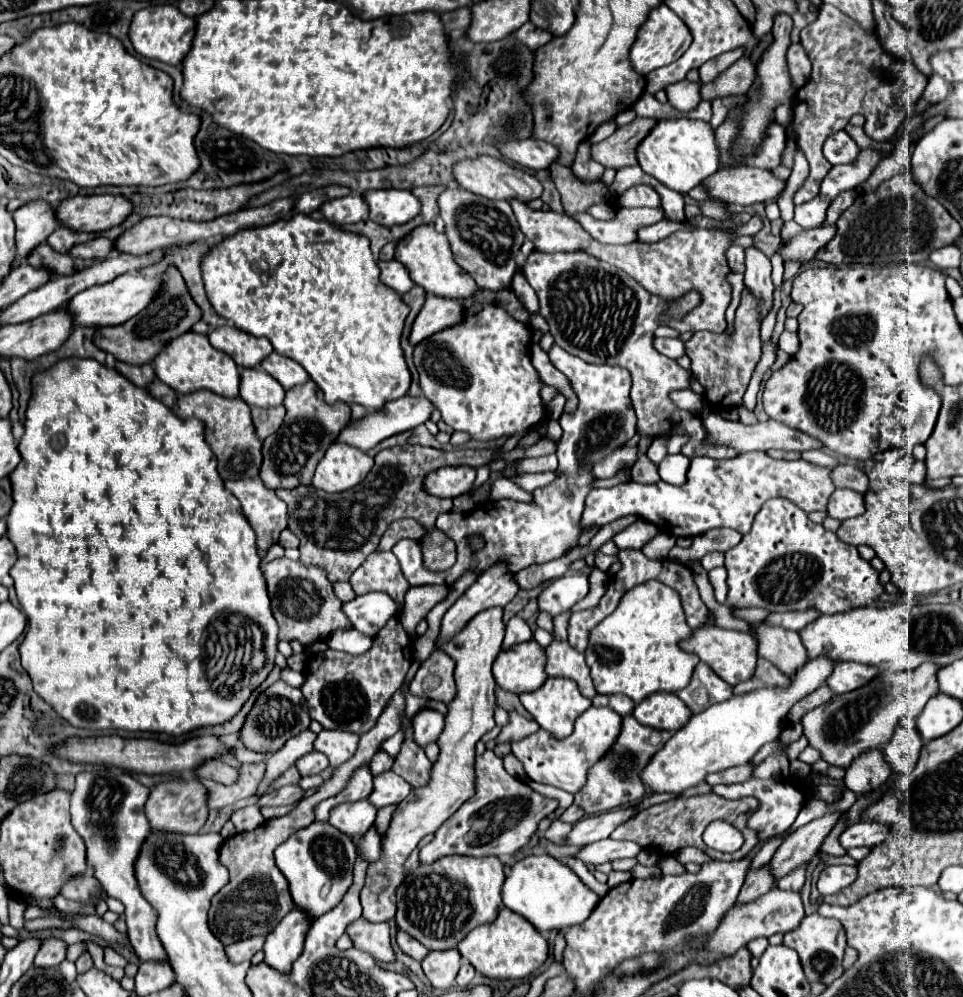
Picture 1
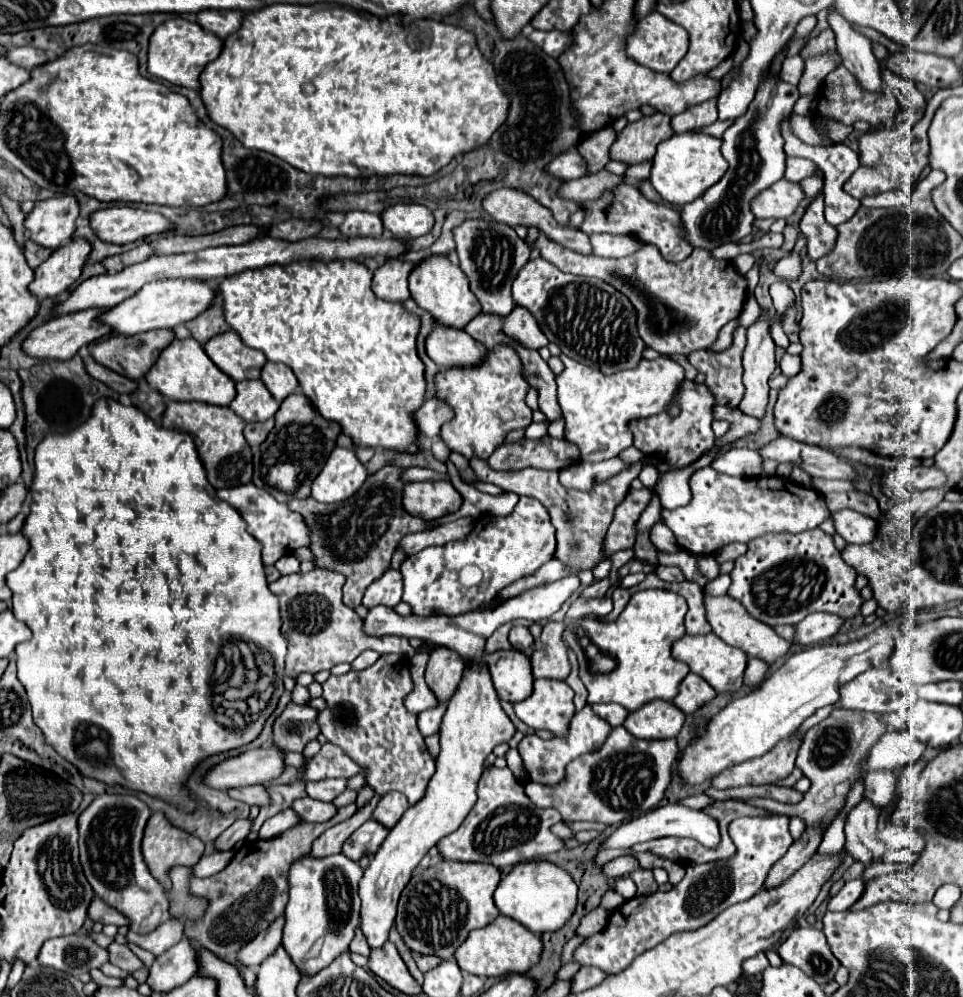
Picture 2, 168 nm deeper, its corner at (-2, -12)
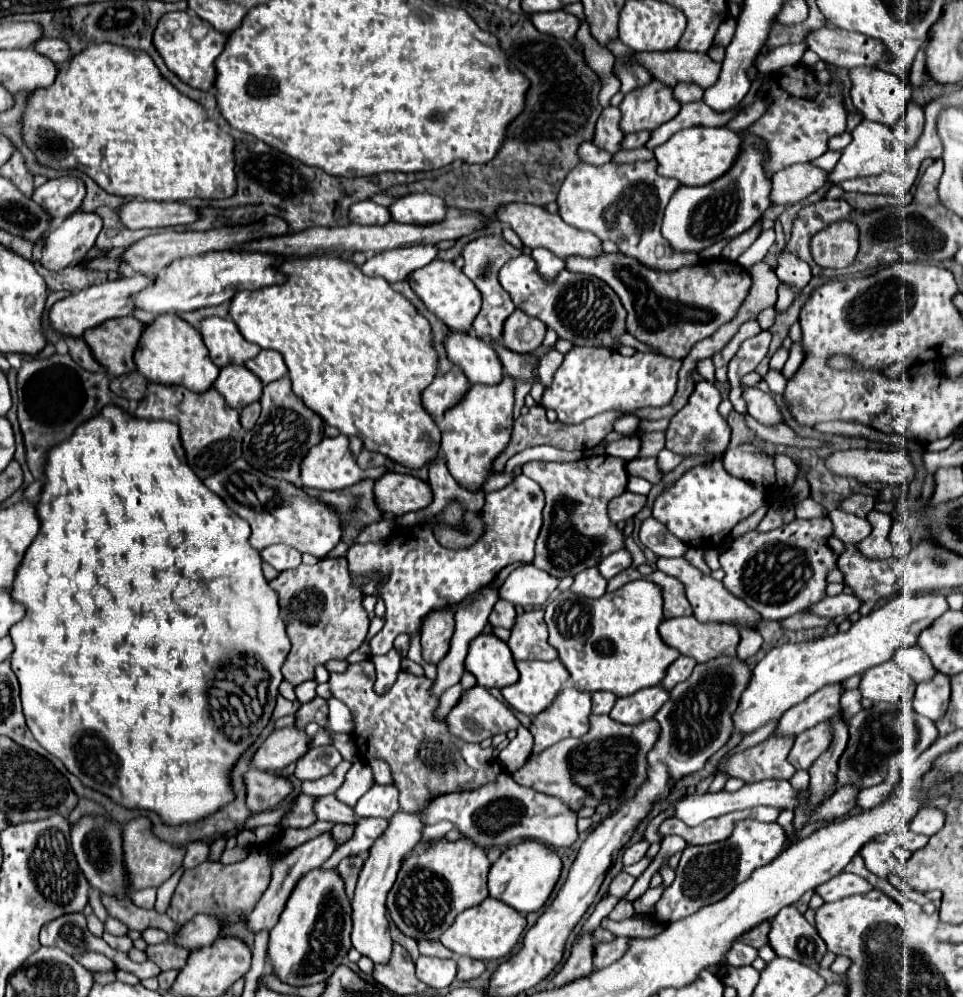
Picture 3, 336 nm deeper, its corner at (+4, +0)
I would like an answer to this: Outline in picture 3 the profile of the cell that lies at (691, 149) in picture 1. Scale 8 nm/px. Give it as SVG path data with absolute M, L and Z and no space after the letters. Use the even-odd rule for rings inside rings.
M693 126L693 128L679 130L665 144L653 150L657 160L657 174L665 178L675 178L685 186L709 184L731 168L735 156L739 154L739 146L741 146L741 138L727 126L723 128Z

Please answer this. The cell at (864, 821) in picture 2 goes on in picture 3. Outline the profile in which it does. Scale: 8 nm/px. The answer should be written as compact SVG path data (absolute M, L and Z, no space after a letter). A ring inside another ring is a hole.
M871 840L867 846L861 848L859 854L863 856L865 866L881 878L887 878L889 872L897 866L897 860L895 860L893 852L879 840Z

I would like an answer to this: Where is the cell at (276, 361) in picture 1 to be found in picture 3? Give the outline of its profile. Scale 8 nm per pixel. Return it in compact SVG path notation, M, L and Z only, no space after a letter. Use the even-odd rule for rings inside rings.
M261 350L255 358L247 360L245 364L263 384L275 382L287 374L287 366L283 362L283 356L275 350Z

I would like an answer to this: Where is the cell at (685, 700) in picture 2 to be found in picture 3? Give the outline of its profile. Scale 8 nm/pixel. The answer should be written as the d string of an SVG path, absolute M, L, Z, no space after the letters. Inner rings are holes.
M679 656L679 658L667 668L667 674L665 674L661 686L663 686L667 692L671 692L671 690L675 688L675 684L679 684L681 680L687 680L687 678L691 676L695 664L697 664L697 662L691 660L691 658L687 658L687 656Z

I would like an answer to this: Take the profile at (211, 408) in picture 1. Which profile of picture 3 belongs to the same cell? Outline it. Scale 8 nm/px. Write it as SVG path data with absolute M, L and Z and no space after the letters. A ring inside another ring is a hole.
M149 384L145 398L139 402L135 410L137 418L145 420L171 420L179 424L181 442L187 454L187 462L193 472L203 480L229 464L241 458L241 442L243 428L239 424L239 412L223 400L223 396L209 388L203 394L195 394L183 386L165 386L165 384Z

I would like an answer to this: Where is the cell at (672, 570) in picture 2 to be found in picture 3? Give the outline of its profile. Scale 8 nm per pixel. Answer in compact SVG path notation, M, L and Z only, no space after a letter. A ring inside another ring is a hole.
M659 558L657 560L657 568L663 570L669 576L679 578L685 584L685 592L687 592L687 600L693 606L693 616L697 616L699 622L729 622L735 624L737 628L757 628L761 622L759 612L755 612L753 608L749 608L743 600L735 598L731 592L727 592L725 584L701 574L697 568L693 568L685 558Z

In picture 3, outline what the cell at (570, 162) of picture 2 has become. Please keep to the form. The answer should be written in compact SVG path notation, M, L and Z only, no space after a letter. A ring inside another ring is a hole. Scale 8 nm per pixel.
M591 142L579 144L577 156L579 156L583 162L587 162L587 164L597 164L597 166L599 166L599 164L607 164L607 162L611 160L611 154L609 154L609 152L603 152L601 148L593 146Z

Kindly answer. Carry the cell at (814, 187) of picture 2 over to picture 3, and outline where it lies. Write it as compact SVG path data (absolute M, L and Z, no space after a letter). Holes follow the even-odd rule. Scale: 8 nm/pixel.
M863 120L859 122L853 132L851 132L853 140L849 146L843 148L841 152L841 158L835 166L835 170L831 170L827 174L827 182L829 184L839 184L843 180L849 180L849 178L857 178L857 176L873 176L873 174L879 174L879 172L887 172L887 168L891 168L891 160L893 156L899 152L901 144L899 140L895 138L891 126L887 124L881 124L881 122L873 122L873 120Z

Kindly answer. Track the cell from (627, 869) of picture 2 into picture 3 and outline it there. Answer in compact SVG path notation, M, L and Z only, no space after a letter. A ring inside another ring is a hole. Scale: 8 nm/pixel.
M643 840L633 844L633 846L629 846L625 850L625 854L623 854L623 864L635 864L635 862L639 862L645 856L647 848L649 848L649 842L643 842Z

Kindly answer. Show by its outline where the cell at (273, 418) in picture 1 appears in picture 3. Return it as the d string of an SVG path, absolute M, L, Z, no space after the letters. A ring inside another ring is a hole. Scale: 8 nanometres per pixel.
M255 402L255 404L249 404L247 408L241 410L241 426L245 430L251 430L259 418L259 412L261 412L261 404Z

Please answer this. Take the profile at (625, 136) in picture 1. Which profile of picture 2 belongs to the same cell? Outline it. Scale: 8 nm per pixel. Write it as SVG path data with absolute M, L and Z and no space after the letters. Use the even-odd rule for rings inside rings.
M655 112L651 116L643 116L637 122L629 122L617 136L611 146L611 158L623 160L629 164L639 164L643 160L653 158L657 144L673 136L671 118L663 112Z

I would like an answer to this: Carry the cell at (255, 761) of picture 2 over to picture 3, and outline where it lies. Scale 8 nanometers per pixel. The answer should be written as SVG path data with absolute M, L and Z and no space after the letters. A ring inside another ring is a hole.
M281 728L267 736L251 758L251 768L277 772L297 762L309 750L309 736L297 728Z

